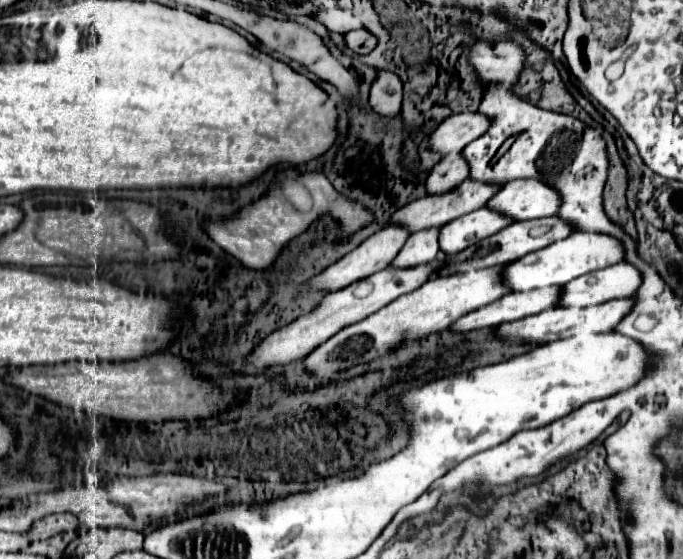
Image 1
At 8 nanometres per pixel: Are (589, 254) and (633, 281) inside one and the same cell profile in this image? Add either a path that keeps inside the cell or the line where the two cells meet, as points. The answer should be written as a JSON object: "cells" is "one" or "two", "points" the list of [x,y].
{"cells":"two","points":[[561,288],[566,283],[582,275],[605,269],[623,260]]}

